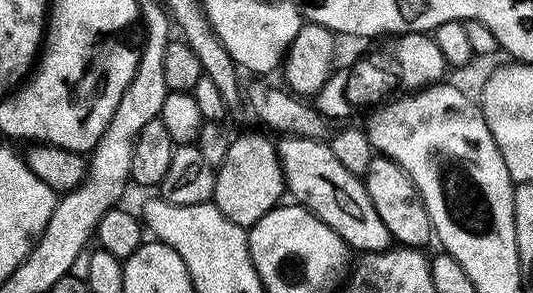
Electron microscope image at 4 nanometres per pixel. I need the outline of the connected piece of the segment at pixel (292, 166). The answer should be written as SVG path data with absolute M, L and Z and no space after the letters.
M290 135L277 143L277 156L281 158L281 167L285 171L285 185L288 194L294 195L296 202L323 221L350 249L357 253L387 251L394 246L387 225L383 225L371 197L367 197L362 176L351 173L331 153L328 142L320 139L304 139Z

